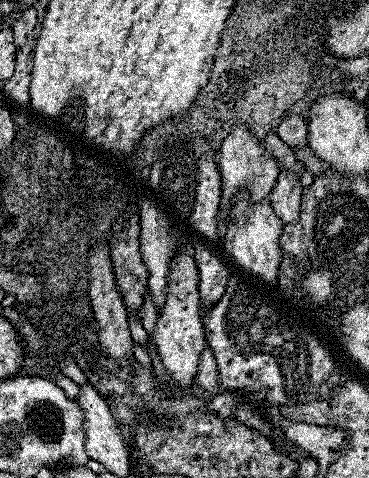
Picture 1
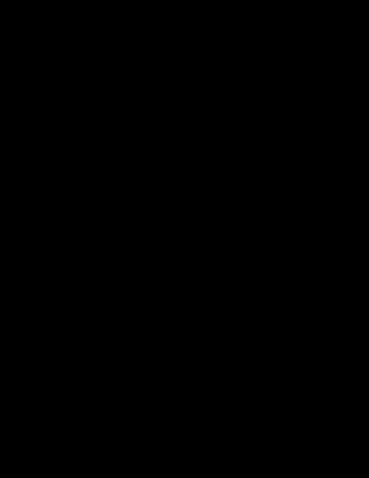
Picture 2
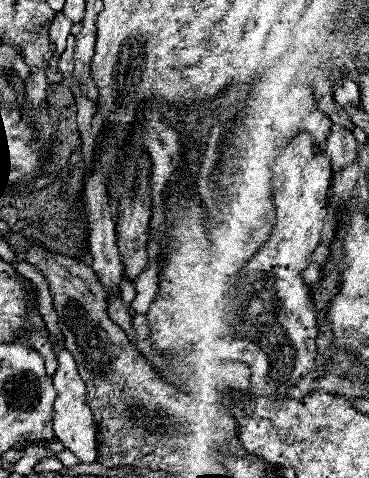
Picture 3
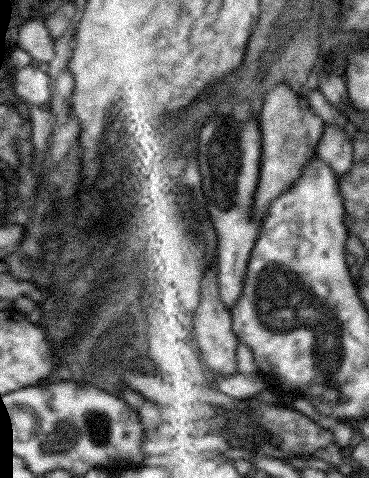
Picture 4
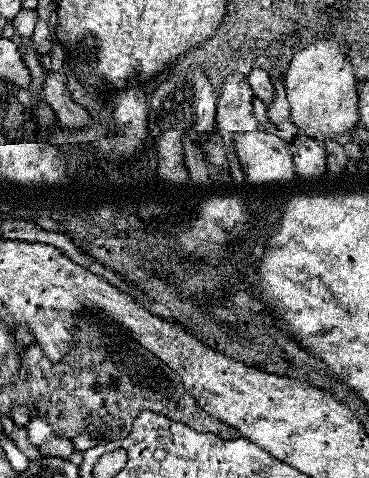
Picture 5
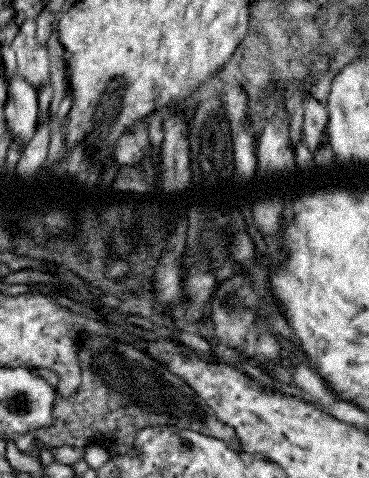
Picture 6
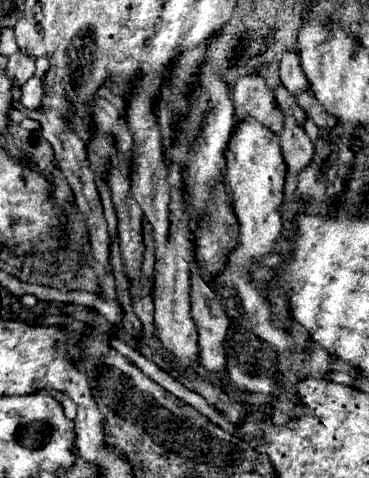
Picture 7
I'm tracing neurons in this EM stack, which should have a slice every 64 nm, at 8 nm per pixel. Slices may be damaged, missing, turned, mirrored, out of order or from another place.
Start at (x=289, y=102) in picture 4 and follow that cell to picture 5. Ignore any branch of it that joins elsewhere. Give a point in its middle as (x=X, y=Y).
(x=235, y=118)

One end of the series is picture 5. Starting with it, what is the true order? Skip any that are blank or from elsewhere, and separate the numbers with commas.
5, 6, 7, 3, 1, 4

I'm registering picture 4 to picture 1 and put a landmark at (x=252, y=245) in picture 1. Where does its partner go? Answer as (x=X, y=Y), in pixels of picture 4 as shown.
(x=305, y=189)

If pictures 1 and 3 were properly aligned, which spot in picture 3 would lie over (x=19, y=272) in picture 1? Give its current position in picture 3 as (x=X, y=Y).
(x=28, y=239)

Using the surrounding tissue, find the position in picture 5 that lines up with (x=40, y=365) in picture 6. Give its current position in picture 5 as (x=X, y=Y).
(x=25, y=312)

